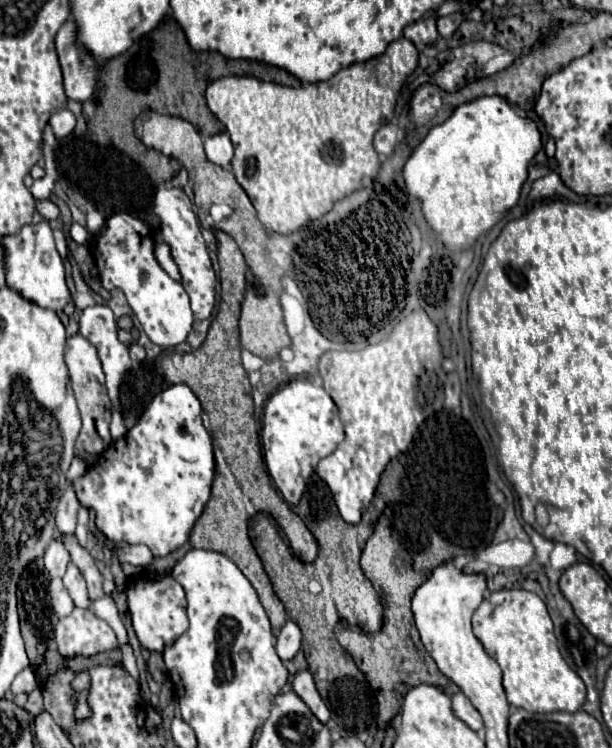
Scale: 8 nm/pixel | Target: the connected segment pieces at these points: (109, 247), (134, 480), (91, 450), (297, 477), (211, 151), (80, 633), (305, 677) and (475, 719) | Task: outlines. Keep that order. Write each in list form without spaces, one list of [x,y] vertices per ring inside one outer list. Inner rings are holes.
[[[115,214],[107,218],[107,228],[93,246],[93,258],[101,272],[101,284],[107,290],[121,288],[125,292],[127,304],[141,322],[149,340],[163,348],[173,348],[181,344],[193,326],[193,312],[189,306],[189,296],[183,286],[173,280],[155,260],[155,240],[153,232],[137,218],[129,214]]]
[[[173,384],[165,392],[159,392],[149,402],[149,408],[141,414],[141,420],[119,440],[111,444],[105,456],[89,468],[81,478],[73,480],[73,490],[83,508],[95,512],[97,528],[115,544],[145,544],[153,556],[167,556],[179,550],[191,534],[193,524],[201,516],[215,476],[213,442],[201,420],[201,404],[187,384]],[[109,460],[115,460],[115,474],[105,478]]]
[[[79,334],[69,338],[67,346],[65,346],[65,364],[69,368],[69,376],[71,376],[71,382],[73,382],[73,392],[75,392],[81,416],[83,416],[83,428],[79,432],[75,450],[79,454],[101,454],[113,442],[111,434],[109,434],[111,402],[109,402],[109,396],[107,396],[105,376],[103,376],[101,362],[97,358],[95,346]]]
[[[295,378],[267,400],[260,438],[265,464],[277,490],[289,504],[297,506],[319,460],[329,456],[345,436],[339,410],[331,396],[321,386],[305,378]]]
[[[221,132],[221,134],[215,134],[215,136],[207,138],[205,140],[205,154],[213,164],[229,170],[231,168],[231,158],[233,158],[233,144],[229,140],[229,134]]]
[[[75,608],[69,616],[65,616],[65,620],[59,620],[55,628],[55,642],[65,660],[79,654],[93,656],[109,652],[119,646],[109,624],[89,612],[89,608]]]
[[[303,670],[303,672],[297,672],[295,674],[295,680],[293,680],[293,690],[299,698],[303,698],[303,702],[311,708],[311,712],[317,716],[319,722],[327,724],[329,720],[329,708],[325,706],[323,698],[319,696],[317,688],[315,688],[315,682],[313,682],[313,674]]]
[[[457,692],[453,696],[453,712],[457,718],[461,718],[469,728],[473,728],[475,732],[479,732],[483,728],[483,720],[481,714],[473,708],[473,704],[469,702],[469,698],[461,692]]]

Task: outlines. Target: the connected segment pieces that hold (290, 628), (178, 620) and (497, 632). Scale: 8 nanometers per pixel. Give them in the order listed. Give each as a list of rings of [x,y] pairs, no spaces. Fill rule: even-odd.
[[[289,620],[277,636],[277,654],[281,660],[291,660],[301,648],[301,630],[299,626]]]
[[[163,576],[155,582],[143,578],[135,578],[129,582],[129,612],[133,618],[133,628],[137,632],[141,646],[151,652],[163,652],[185,632],[185,628],[189,626],[185,608],[185,590],[171,576]]]
[[[497,590],[491,592],[473,614],[473,632],[483,644],[485,652],[497,660],[503,670],[503,688],[509,704],[525,708],[527,712],[577,712],[585,702],[585,684],[563,660],[557,638],[553,634],[553,622],[547,614],[545,602],[527,590]]]

